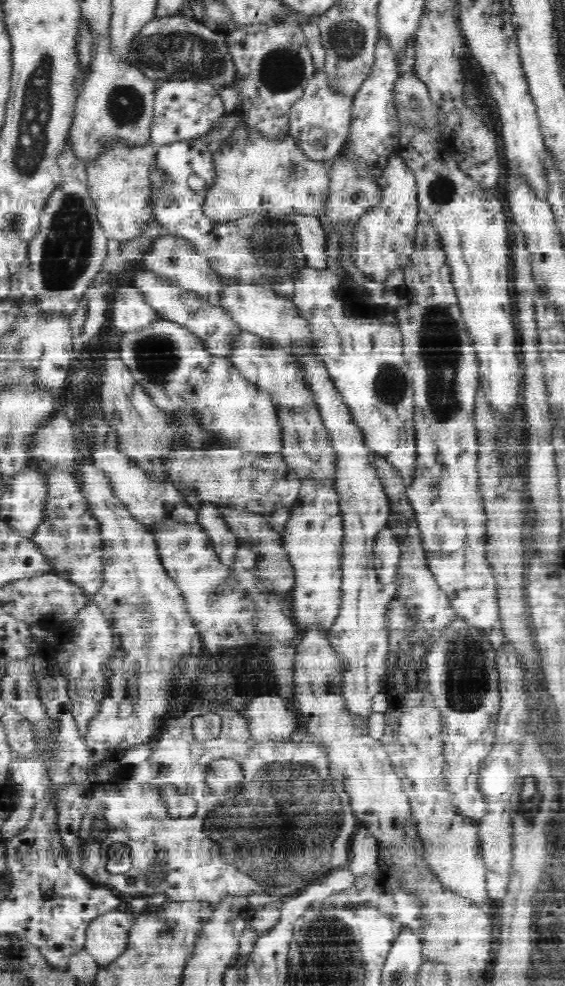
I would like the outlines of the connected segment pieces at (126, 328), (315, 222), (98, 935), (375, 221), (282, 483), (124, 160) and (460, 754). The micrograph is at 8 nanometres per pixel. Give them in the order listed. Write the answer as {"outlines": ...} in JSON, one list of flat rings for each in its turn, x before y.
{"outlines":[[[124,283,117,287,117,290,112,296,114,306,111,308,112,323,116,330,123,333,131,333,142,330,148,326,148,306,152,308,151,304,144,298,140,289,133,283]],[[294,215,294,217,301,243,300,247,307,259,306,266,317,271,328,269,328,251,331,246,325,222,314,215]],[[108,912,99,916,87,928,85,949,101,967,110,966,128,948,128,936,134,924,132,914]],[[392,154,389,158,389,167,383,172,383,177,377,184,381,192,380,202,376,209,368,209,358,216,358,222,352,232,352,244,356,266,365,278,382,283,392,272,402,270,410,262,410,256,415,251,420,208,416,178,399,156]],[[177,444,176,452,173,452,169,456,167,467,171,472,170,482,182,482,178,488,186,488,186,486,192,486,194,482,197,482,197,486,200,486,200,494,206,502,214,502,214,504,222,504,222,506,228,508,234,508,234,510,248,510,248,512,254,512,262,515,267,515,268,519,274,515,278,510,288,510,292,512,294,504,298,503,298,494,300,491,302,479,298,478,292,469,286,464,284,457,278,454,269,455,257,455,242,450,237,445,219,445,214,446,206,452,190,452,182,445]],[[116,145,99,156,99,159,87,164,87,189,107,238,122,243,135,239,152,224,156,224,153,192,148,177,148,164,155,153,154,145,131,149]],[[456,619,432,647,430,656,427,657,425,677,429,679,429,690,432,699,436,702,436,709,440,712,440,742,442,742,442,779,450,792,451,804,456,809,456,814,478,822,484,812,486,804,478,790,478,766,486,758,488,750,492,748,494,732,496,730,496,716,499,712,499,674,497,673,495,650,484,639,482,632,470,628,470,625]]]}

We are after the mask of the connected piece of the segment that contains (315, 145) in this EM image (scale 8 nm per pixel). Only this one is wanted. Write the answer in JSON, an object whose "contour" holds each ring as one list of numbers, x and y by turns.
{"contour":[[316,69,308,78,302,95,286,114,288,132,297,138,303,151,314,160,332,160,341,154,349,138,355,97,331,86,328,73,323,69]]}

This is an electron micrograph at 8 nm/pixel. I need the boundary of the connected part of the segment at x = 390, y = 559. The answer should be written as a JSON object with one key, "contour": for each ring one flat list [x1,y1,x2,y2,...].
{"contour":[[387,522,384,528,378,532,378,538,374,542,374,564,376,564,378,576,388,586,392,586,390,582,396,576,398,556,400,556,400,542]]}

